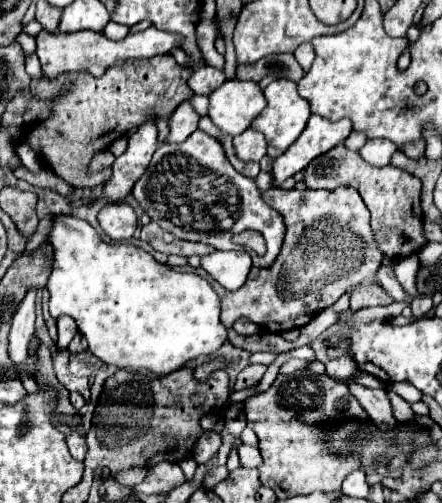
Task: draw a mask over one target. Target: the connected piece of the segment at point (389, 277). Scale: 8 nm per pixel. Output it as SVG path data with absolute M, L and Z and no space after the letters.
M383 258L383 268L379 268L379 272L377 272L377 276L375 276L375 282L379 282L379 284L381 284L393 298L411 304L413 298L411 298L411 296L401 288L401 284L393 278L393 272L389 270L389 264L393 264L393 260Z

